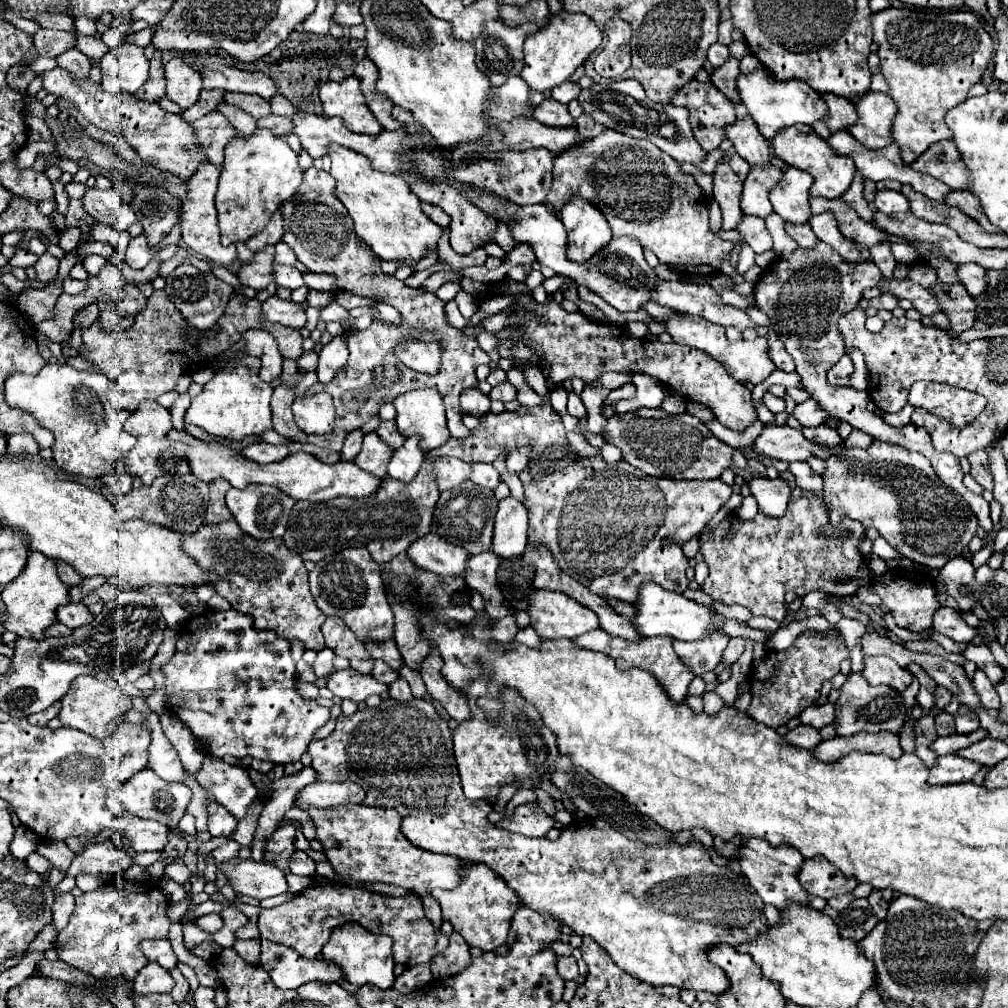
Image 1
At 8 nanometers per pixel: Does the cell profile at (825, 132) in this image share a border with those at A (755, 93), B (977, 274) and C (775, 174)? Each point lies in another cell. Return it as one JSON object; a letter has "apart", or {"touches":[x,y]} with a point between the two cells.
{"A":{"touches":[827,110]},"B":"apart","C":"apart"}

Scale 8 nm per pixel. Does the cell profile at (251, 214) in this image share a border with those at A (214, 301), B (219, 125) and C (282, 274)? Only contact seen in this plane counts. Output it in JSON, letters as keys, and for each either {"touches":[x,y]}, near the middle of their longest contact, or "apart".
{"A":"apart","B":{"touches":[224,149]},"C":"apart"}

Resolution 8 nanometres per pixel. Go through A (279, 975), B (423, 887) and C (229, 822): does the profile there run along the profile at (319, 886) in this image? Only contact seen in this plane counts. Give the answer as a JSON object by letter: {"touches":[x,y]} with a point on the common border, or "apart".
{"A":{"touches":[291,948]},"B":{"touches":[414,892]},"C":"apart"}

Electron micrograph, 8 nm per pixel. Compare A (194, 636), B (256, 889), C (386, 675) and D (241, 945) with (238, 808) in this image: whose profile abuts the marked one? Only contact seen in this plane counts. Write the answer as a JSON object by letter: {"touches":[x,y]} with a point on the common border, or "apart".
{"A":{"touches":[214,756]},"B":"apart","C":"apart","D":"apart"}

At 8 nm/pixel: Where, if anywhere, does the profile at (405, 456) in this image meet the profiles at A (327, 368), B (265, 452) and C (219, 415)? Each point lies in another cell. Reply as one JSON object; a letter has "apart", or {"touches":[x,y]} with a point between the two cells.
{"A":"apart","B":"apart","C":"apart"}

